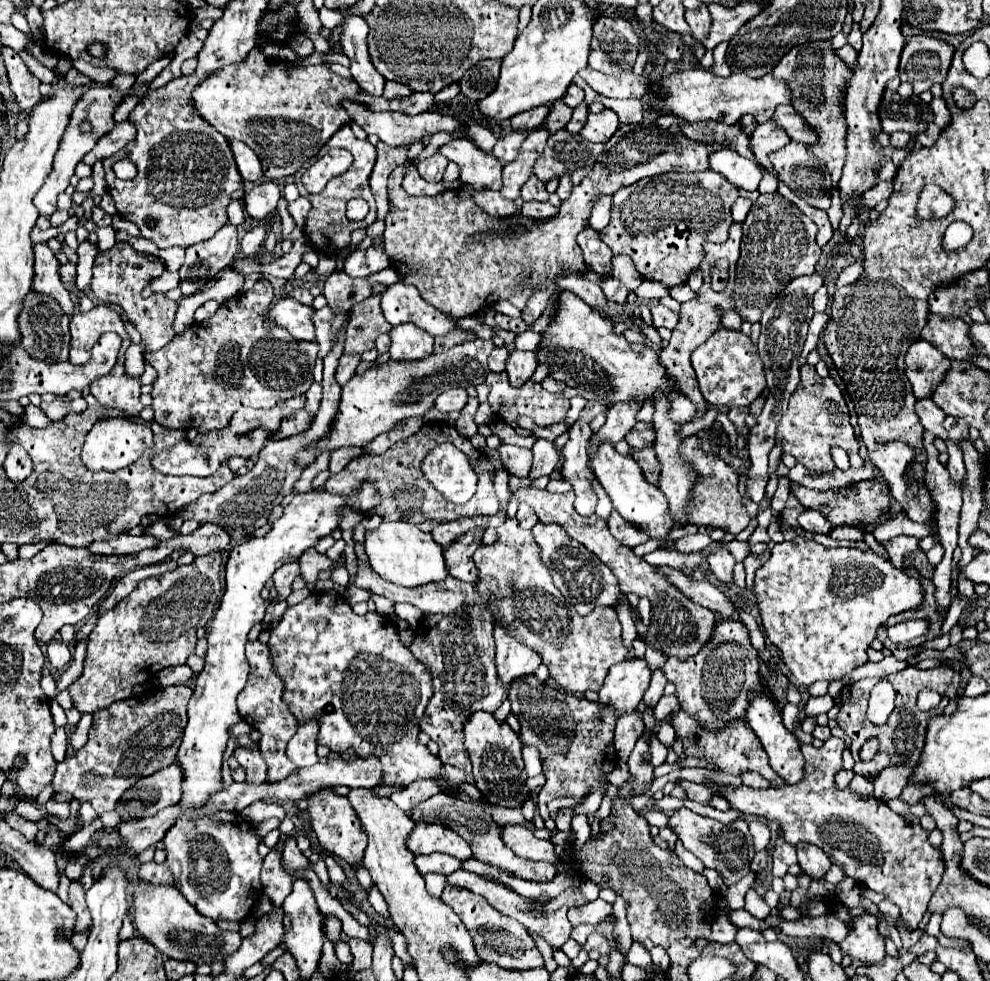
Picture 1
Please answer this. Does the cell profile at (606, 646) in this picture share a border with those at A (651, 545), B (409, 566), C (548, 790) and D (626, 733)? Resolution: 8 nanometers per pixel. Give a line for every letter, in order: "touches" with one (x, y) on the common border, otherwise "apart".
A: apart
B: touches (401, 585)
C: touches (564, 690)
D: apart

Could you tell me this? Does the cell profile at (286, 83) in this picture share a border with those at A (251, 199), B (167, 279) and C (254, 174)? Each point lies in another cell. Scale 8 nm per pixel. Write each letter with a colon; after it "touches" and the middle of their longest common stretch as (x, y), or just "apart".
A: touches (272, 180)
B: apart
C: touches (253, 152)

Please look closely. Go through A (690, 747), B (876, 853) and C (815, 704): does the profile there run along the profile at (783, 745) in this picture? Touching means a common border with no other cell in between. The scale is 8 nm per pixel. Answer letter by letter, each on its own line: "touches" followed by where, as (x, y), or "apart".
A: touches (763, 749)
B: touches (803, 769)
C: apart

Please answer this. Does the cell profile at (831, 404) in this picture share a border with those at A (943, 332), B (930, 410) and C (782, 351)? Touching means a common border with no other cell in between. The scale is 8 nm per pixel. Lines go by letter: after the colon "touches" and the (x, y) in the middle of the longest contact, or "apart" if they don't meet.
A: apart
B: apart
C: touches (787, 404)

